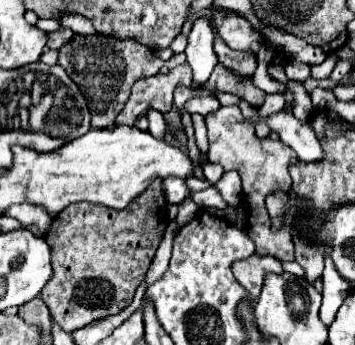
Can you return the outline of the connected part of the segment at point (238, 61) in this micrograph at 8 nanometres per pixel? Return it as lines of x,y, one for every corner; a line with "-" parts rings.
221,35
215,37
215,53
219,61
235,71
241,77
249,77
249,73
255,73
255,53
253,51
233,51
227,47
227,43
221,39

